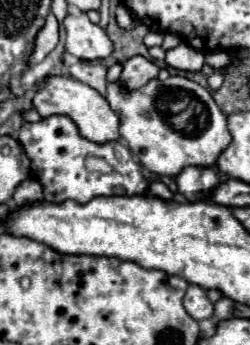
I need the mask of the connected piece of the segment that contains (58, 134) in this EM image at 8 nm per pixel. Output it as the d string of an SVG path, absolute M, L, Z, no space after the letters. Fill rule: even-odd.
M52 115L48 119L42 119L40 123L24 123L18 137L20 145L24 147L32 175L38 177L38 181L44 187L44 199L46 201L76 201L76 203L88 203L92 197L98 195L128 195L134 197L136 193L150 193L150 181L144 175L144 167L132 157L130 149L120 143L112 141L106 145L96 145L84 137L78 135L78 127L70 117L64 115ZM88 157L100 157L104 159L114 173L96 173L86 169Z

